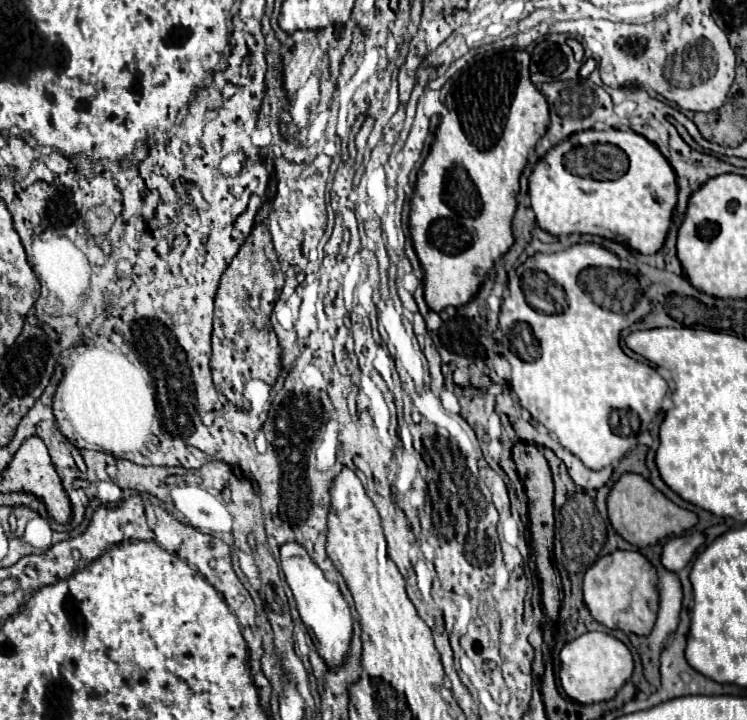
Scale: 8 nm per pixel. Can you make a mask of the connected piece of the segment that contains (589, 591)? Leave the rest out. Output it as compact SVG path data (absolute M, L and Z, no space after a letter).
M614 551L598 559L584 575L584 601L592 617L608 629L650 635L658 613L658 575L654 565L638 551Z

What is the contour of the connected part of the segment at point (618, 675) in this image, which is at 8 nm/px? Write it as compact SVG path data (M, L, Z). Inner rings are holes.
M588 631L566 643L560 651L560 681L568 697L578 703L600 703L612 699L620 687L630 681L634 659L630 649L616 637L602 631Z

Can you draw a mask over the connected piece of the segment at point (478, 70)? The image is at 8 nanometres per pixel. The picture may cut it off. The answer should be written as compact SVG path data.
M502 49L476 55L450 81L446 115L442 117L430 155L418 171L416 189L410 201L410 235L424 269L424 299L430 309L460 307L472 301L488 277L490 267L512 247L512 217L516 213L520 175L528 155L550 125L550 111L544 95L530 81L530 53Z

